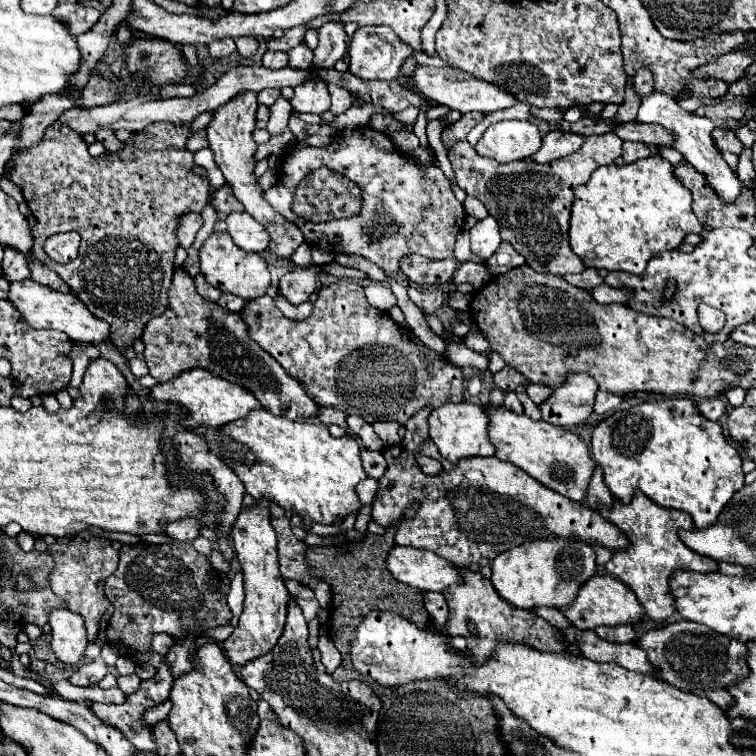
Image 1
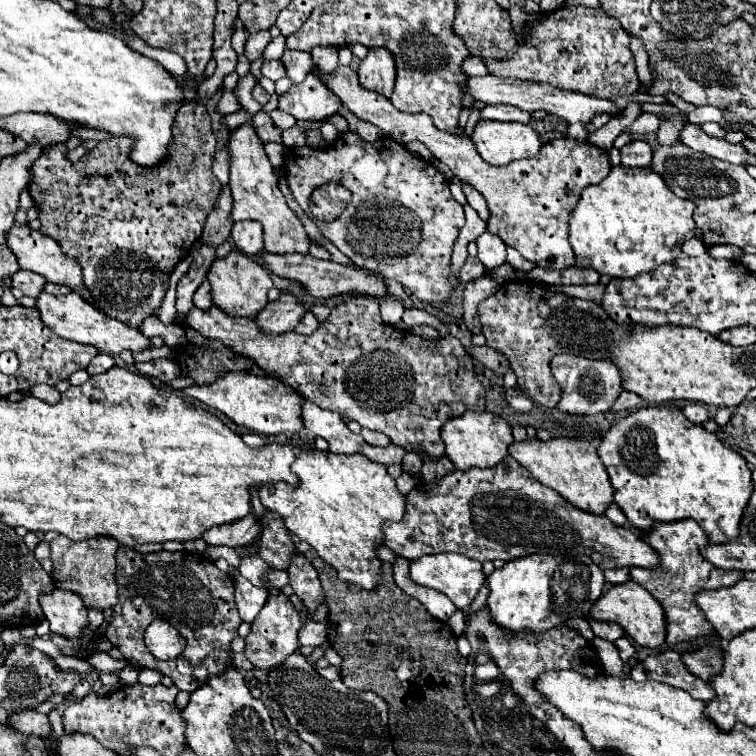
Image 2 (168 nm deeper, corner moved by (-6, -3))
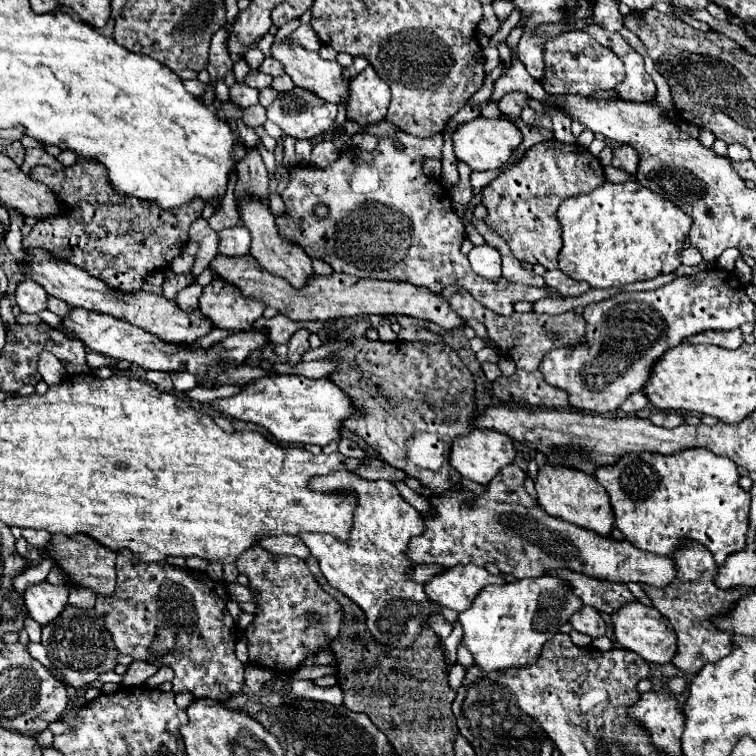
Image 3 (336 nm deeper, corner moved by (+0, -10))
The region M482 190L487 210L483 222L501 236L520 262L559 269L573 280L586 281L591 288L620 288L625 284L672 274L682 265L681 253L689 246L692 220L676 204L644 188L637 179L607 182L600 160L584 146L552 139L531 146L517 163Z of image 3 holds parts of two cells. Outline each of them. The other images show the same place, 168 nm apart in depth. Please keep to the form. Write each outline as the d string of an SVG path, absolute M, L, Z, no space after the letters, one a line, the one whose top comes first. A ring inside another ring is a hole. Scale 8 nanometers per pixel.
M555 139L540 142L525 151L504 174L484 186L481 204L487 214L483 222L492 233L503 238L520 262L538 264L545 270L558 269L563 246L558 208L567 198L593 192L604 182L607 181L600 160L584 146Z
M637 179L628 180L620 183L604 182L601 186L598 186L593 190L593 192L587 192L587 194L580 194L576 196L571 196L567 198L560 205L557 210L557 216L560 224L562 225L562 241L563 246L559 254L559 265L558 269L564 272L565 276L572 278L573 280L586 281L591 288L610 288L614 286L615 288L620 288L625 286L625 284L630 284L632 282L639 282L642 280L652 280L657 276L672 274L678 266L682 265L681 253L687 246L689 246L688 234L691 228L692 220L688 217L680 207L676 204L662 198L660 195L656 195L656 192L644 188Z

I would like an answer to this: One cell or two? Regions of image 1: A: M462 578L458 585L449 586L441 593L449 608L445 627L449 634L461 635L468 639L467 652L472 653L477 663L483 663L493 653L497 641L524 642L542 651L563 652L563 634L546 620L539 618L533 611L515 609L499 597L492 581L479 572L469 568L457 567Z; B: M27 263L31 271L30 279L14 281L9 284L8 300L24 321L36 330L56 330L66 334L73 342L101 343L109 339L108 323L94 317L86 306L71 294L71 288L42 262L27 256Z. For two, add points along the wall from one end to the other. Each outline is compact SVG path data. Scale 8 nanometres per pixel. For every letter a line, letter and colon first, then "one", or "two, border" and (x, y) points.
A: one
B: two, border (30, 279), (48, 285), (60, 292), (70, 293)

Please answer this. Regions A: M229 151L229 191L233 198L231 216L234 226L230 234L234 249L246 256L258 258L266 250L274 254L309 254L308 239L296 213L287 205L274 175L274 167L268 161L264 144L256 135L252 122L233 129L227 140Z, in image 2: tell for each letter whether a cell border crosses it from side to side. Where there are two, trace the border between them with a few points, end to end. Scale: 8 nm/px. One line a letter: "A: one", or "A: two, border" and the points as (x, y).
A: two, border (234, 222), (236, 220), (251, 219), (260, 223), (262, 225), (262, 239), (265, 249)

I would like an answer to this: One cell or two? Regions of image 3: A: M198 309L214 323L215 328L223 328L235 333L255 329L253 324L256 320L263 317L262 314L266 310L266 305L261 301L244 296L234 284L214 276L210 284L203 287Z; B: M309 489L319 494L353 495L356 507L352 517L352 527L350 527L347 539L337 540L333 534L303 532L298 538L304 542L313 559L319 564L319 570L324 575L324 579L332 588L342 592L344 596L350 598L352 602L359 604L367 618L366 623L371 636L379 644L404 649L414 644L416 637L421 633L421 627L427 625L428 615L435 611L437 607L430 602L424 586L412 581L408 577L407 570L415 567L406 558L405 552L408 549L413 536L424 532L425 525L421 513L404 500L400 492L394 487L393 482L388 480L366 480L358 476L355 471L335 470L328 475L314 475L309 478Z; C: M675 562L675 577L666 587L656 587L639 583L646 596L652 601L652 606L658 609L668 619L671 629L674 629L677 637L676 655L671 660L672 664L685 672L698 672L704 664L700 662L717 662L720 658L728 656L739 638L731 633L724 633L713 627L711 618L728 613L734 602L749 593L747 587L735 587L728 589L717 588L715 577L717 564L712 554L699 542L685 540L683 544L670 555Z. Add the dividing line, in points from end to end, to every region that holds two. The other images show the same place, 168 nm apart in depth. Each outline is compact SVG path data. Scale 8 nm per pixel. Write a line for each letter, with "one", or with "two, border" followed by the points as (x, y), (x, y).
A: one
B: one
C: one

